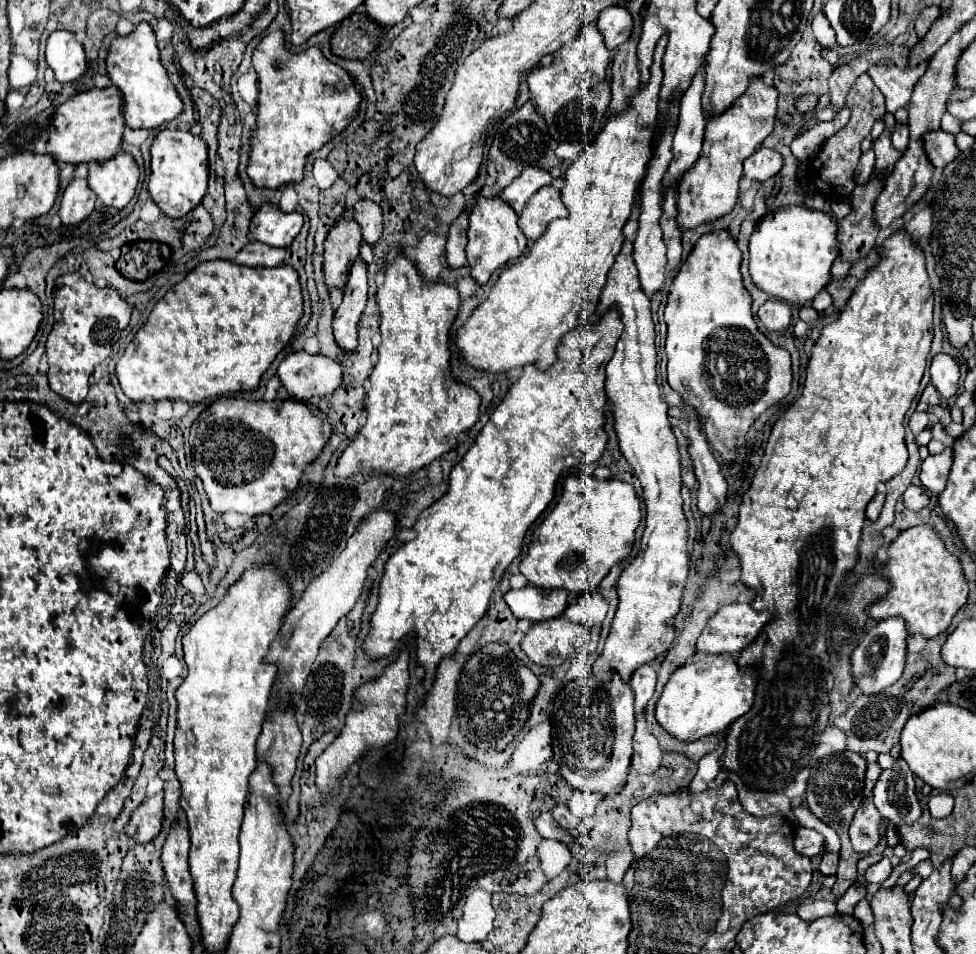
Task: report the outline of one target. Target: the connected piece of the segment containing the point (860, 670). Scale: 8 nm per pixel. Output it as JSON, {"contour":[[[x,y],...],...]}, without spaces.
{"contour":[[[887,618],[879,620],[873,628],[869,628],[861,636],[857,648],[853,650],[851,664],[853,664],[855,684],[863,694],[877,694],[901,678],[907,658],[907,634],[909,632],[905,628],[903,618]]]}

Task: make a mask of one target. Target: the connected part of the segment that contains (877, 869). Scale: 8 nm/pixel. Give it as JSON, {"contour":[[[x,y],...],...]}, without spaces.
{"contour":[[[881,858],[877,864],[873,864],[873,866],[867,868],[865,880],[869,884],[881,884],[881,882],[885,882],[891,876],[891,872],[893,872],[893,866],[891,866],[889,858]]]}

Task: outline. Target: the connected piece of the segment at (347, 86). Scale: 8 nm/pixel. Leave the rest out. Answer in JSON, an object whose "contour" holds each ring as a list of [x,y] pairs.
{"contour":[[[271,32],[261,40],[253,54],[253,68],[259,78],[259,108],[257,108],[257,132],[251,138],[251,158],[247,174],[255,186],[279,188],[283,184],[297,184],[303,180],[305,158],[325,146],[335,134],[343,132],[357,114],[361,94],[345,68],[333,64],[323,56],[319,48],[307,48],[305,52],[291,52],[285,46],[285,32]]]}

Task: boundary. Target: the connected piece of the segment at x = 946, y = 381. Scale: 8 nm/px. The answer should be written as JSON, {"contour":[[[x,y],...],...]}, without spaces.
{"contour":[[[937,354],[931,360],[931,382],[937,388],[943,400],[949,400],[957,394],[959,388],[959,364],[949,354]]]}

